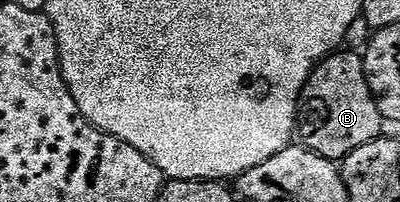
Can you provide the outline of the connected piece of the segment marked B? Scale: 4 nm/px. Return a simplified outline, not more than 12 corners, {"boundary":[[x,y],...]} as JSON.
{"boundary":[[357,51],[313,69],[297,103],[304,148],[340,163],[382,136]]}

